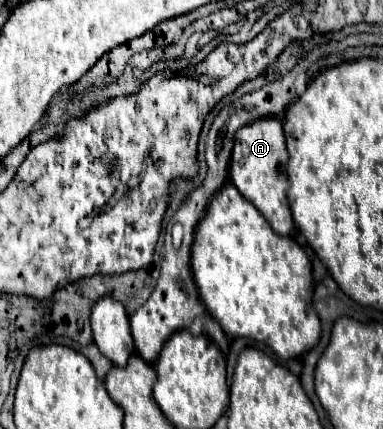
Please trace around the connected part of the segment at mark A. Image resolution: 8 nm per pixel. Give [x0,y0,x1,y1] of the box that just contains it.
[230,117,294,235]

